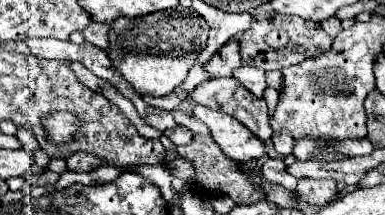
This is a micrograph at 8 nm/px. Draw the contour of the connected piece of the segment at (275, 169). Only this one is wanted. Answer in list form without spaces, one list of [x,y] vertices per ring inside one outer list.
[[[278,157],[278,159],[268,159],[268,161],[262,165],[260,173],[262,173],[262,177],[268,179],[270,183],[278,183],[278,185],[282,185],[282,187],[288,189],[288,191],[294,191],[294,189],[296,189],[296,179],[294,179],[292,175],[288,175],[286,165],[284,165],[284,161],[282,161],[280,157]]]

